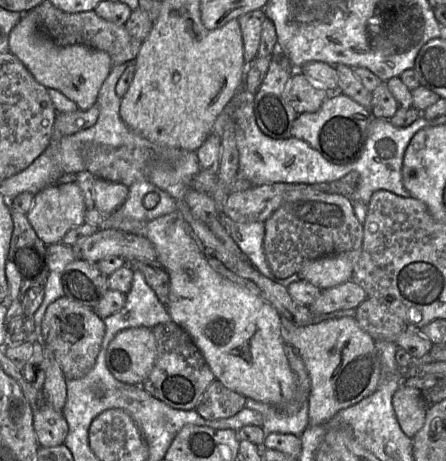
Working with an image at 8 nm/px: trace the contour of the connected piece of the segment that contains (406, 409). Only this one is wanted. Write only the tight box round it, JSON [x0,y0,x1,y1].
[392,385,428,439]

